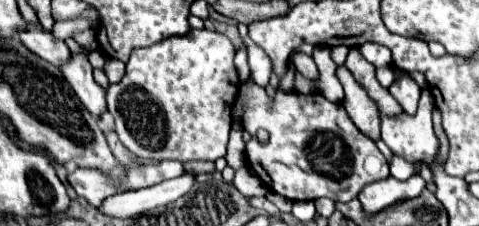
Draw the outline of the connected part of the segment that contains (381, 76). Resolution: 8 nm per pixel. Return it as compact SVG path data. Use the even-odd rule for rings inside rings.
M391 67L378 68L376 70L376 78L383 87L389 88L394 79L398 78L398 73Z

